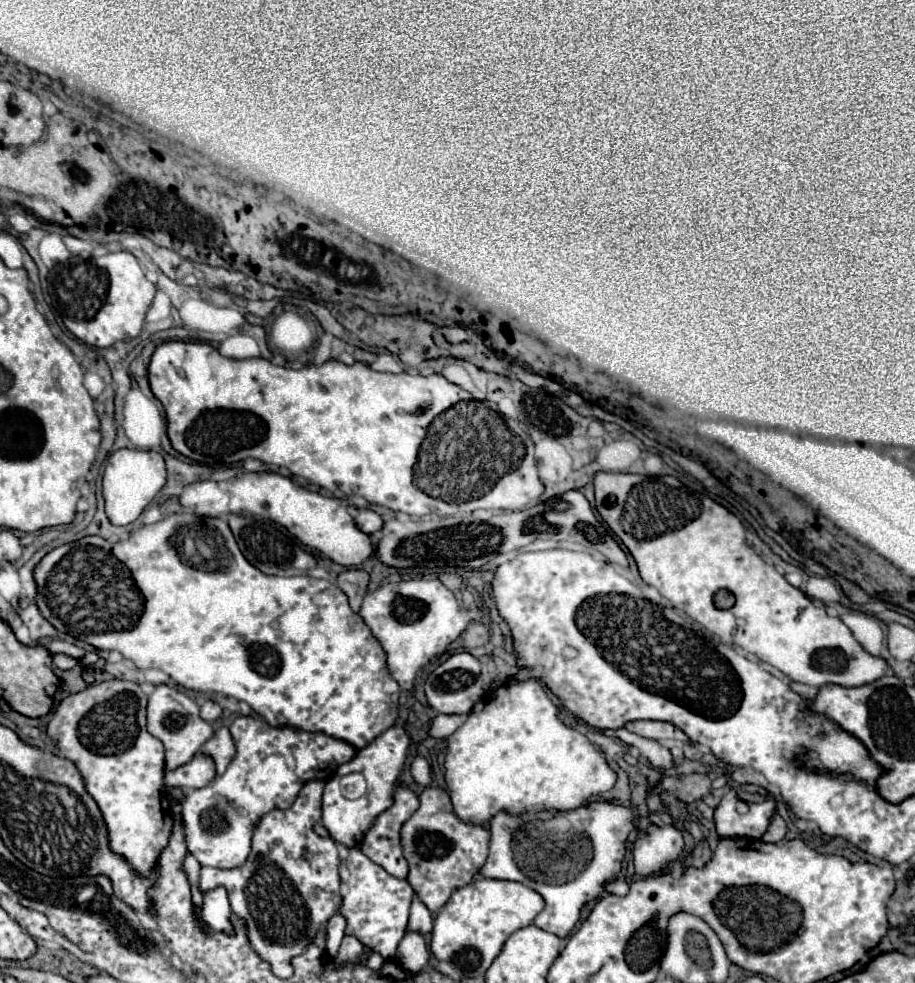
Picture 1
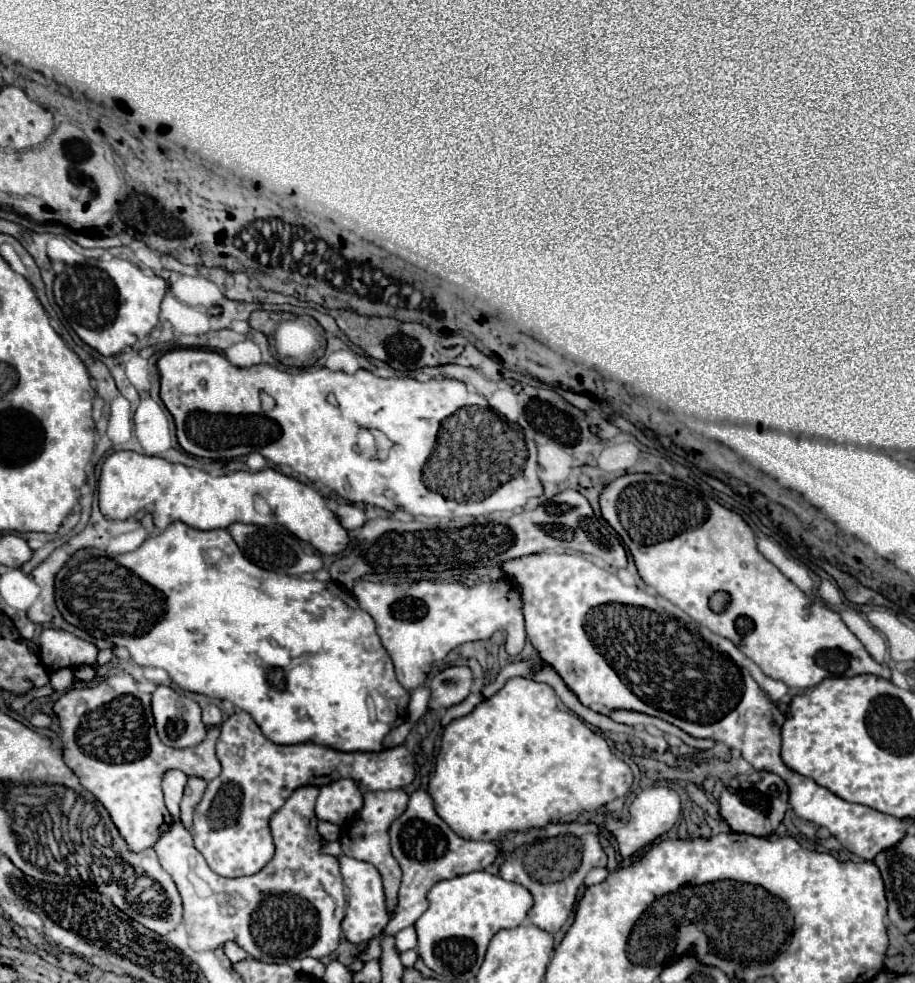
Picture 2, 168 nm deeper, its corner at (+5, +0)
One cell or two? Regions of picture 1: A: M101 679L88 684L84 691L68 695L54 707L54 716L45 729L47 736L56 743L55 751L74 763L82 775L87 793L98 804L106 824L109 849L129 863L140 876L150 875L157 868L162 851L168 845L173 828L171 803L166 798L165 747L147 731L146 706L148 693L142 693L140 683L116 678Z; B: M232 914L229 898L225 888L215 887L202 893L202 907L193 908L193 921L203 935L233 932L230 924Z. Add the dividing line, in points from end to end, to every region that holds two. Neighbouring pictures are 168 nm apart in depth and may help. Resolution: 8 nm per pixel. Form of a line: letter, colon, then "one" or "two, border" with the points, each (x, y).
A: one
B: one

